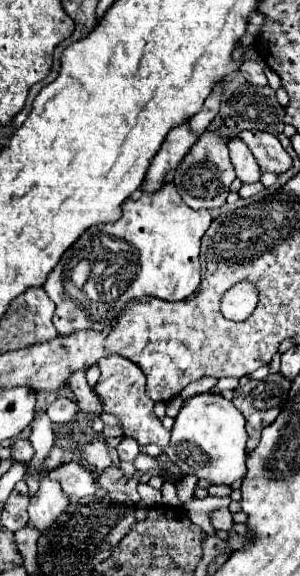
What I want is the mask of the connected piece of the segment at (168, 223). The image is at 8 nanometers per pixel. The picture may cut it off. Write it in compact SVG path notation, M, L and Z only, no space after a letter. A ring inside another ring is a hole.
M174 182L164 184L164 186L162 186L158 192L154 192L154 194L142 194L140 200L130 200L130 198L128 198L128 200L122 204L122 216L120 216L120 220L110 222L110 224L96 224L96 226L88 228L88 230L62 254L62 260L56 264L56 268L50 272L48 280L44 282L44 290L46 290L48 298L56 304L54 326L56 326L56 330L58 330L58 334L60 334L60 336L70 336L70 334L80 332L80 330L96 330L96 332L100 332L100 330L104 330L104 328L110 326L110 320L116 318L118 312L120 312L130 300L140 298L140 296L154 296L154 298L162 298L162 300L184 300L186 296L194 294L196 288L198 288L198 284L200 284L200 260L198 260L198 254L200 254L200 240L202 240L204 232L210 228L210 222L212 222L212 216L210 216L206 210L192 210L190 206L186 206L186 204L182 202L182 198L180 198L180 194L178 194ZM92 252L102 252L102 262L94 262L94 266L90 268L88 280L84 282L86 288L84 288L84 286L76 286L76 284L72 282L72 272L74 272L74 268L76 268L82 260L88 260L88 256L90 256Z

